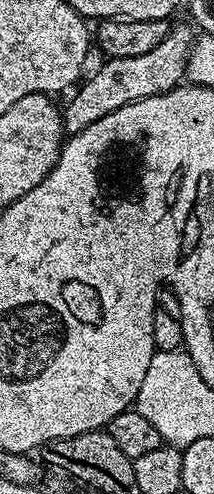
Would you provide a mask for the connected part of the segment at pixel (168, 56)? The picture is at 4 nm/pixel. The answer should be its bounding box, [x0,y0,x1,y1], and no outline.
[62,25,193,135]

